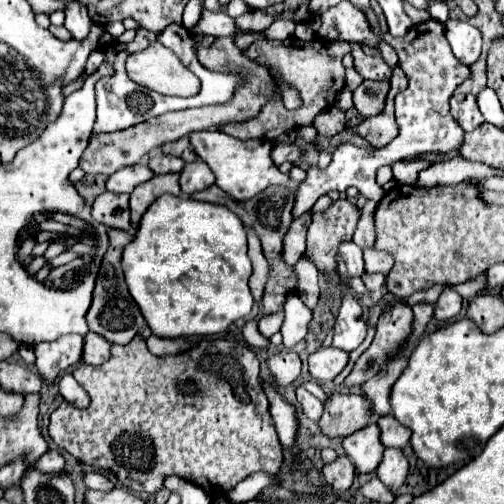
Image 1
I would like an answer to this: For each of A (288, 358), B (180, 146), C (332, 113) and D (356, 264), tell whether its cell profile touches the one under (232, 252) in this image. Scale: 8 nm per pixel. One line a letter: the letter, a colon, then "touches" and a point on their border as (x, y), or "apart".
A: apart
B: apart
C: apart
D: apart

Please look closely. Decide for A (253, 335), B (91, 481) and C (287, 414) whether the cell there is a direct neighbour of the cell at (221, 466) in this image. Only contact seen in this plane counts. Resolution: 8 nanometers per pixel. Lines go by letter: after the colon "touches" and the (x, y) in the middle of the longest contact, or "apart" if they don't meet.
A: touches (246, 343)
B: touches (97, 470)
C: touches (271, 415)

